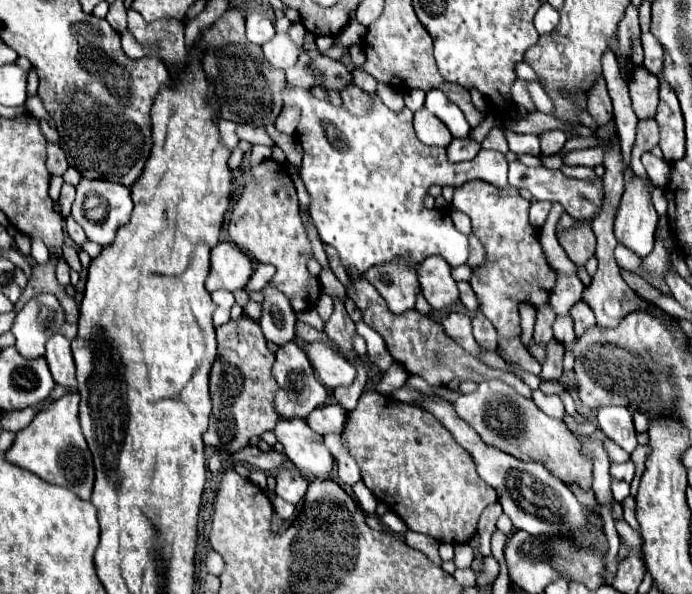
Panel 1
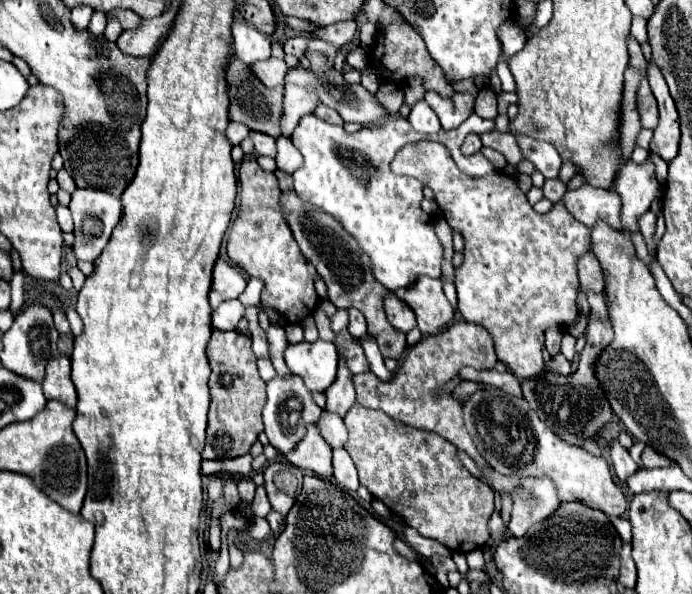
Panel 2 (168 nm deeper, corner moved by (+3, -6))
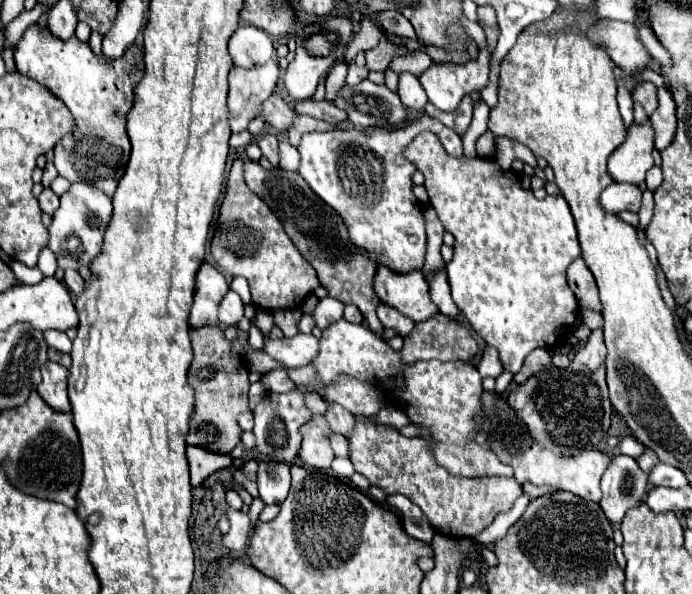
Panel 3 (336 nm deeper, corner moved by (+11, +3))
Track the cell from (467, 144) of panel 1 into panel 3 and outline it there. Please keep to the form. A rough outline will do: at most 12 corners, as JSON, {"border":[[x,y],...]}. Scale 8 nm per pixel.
{"border":[[464,97],[450,113],[428,103],[426,113],[436,115],[446,127],[464,135],[472,121],[472,101]]}

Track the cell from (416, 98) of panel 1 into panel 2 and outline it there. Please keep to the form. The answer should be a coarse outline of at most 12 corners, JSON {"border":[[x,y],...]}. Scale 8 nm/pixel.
{"border":[[408,80],[406,104],[422,100],[426,94],[420,80]]}

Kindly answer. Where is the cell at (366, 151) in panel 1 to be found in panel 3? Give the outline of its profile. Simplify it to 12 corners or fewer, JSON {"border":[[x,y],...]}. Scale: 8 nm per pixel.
{"border":[[430,115],[304,133],[298,175],[356,245],[422,269],[426,223],[402,149]]}

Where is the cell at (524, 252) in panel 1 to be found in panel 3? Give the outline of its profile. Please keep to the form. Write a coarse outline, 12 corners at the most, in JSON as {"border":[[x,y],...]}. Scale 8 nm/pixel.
{"border":[[404,157],[456,239],[452,299],[504,369],[568,341],[580,243],[494,159]]}

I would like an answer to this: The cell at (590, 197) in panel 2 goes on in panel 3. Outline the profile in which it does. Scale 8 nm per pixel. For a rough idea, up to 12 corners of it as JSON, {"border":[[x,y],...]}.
{"border":[[608,185],[600,205],[608,213],[638,211],[642,191],[636,185]]}

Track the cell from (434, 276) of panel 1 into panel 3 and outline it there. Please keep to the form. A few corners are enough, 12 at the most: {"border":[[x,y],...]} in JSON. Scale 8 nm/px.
{"border":[[378,267],[374,291],[414,323],[438,313],[422,271]]}

